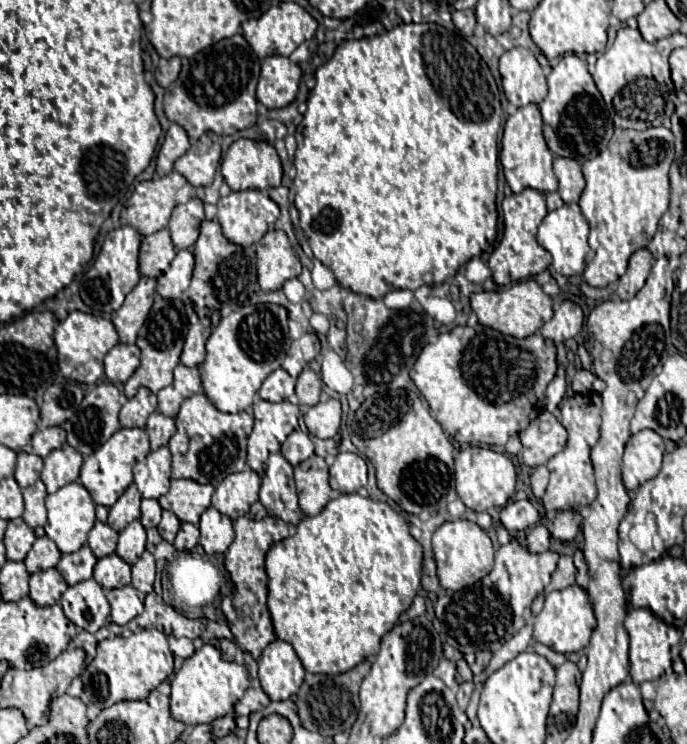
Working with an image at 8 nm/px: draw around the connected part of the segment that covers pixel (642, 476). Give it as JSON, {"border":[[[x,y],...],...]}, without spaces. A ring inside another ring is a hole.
{"border":[[[653,430],[633,434],[623,456],[623,484],[627,490],[637,490],[643,482],[657,476],[665,452],[663,438]]]}

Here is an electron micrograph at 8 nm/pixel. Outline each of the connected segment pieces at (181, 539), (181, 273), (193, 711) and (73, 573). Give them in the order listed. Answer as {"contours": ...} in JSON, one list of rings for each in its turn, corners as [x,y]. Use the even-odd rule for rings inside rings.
{"contours":[[[[183,522],[179,534],[175,536],[173,546],[177,550],[191,550],[191,548],[197,546],[197,542],[199,542],[199,528],[193,526],[193,524],[189,524],[189,522]]],[[[179,250],[169,270],[157,280],[157,294],[163,298],[181,298],[181,294],[189,288],[193,266],[195,258],[191,250]]],[[[205,644],[185,660],[183,668],[171,680],[171,716],[187,726],[211,724],[217,718],[233,716],[233,706],[243,698],[249,688],[249,672],[237,662],[223,660],[221,652]]],[[[83,546],[77,552],[61,556],[61,574],[65,576],[65,582],[69,586],[73,586],[73,584],[89,580],[93,576],[95,562],[97,562],[97,558],[91,552],[91,548]]]]}

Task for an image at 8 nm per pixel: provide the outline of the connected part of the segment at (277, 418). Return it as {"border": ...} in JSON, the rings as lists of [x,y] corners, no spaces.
{"border":[[[297,392],[289,400],[283,400],[281,402],[265,402],[265,400],[259,400],[255,404],[255,426],[253,426],[253,432],[249,436],[249,448],[247,448],[247,464],[259,474],[263,476],[265,472],[265,462],[267,462],[267,456],[269,456],[269,448],[273,444],[273,452],[281,453],[281,444],[285,442],[285,438],[295,432],[295,430],[301,430],[300,420],[303,420],[305,425],[305,414],[309,412],[311,406],[307,404],[301,404],[299,398],[297,398]]]}

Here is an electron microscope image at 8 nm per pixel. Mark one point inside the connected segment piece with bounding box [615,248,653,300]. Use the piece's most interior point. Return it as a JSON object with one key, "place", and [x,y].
{"place":[640,264]}

